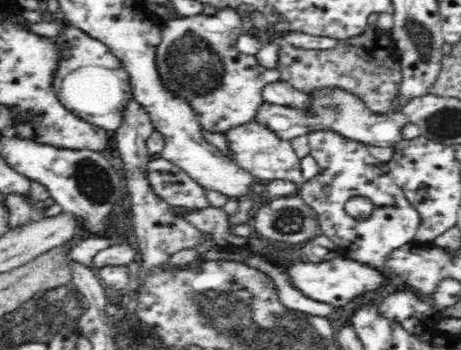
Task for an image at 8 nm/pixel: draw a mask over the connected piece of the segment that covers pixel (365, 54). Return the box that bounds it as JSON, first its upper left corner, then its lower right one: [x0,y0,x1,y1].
[278,25,403,114]

